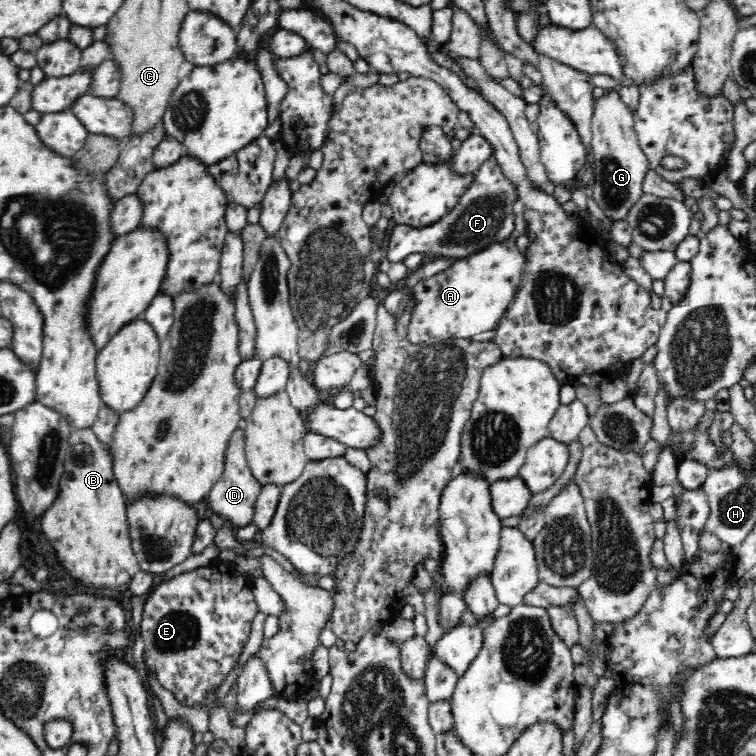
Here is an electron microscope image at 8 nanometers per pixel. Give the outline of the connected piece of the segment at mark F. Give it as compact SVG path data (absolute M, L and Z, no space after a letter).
M492 156L476 171L474 184L458 200L457 207L437 223L414 228L397 224L392 228L386 257L391 263L403 262L415 252L430 253L432 258L456 260L486 248L494 241L503 241L514 231L514 211L518 208L515 188L502 174Z

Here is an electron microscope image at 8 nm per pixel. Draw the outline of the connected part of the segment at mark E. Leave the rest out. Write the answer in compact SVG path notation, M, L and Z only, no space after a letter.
M220 562L220 566L214 568L198 567L176 574L149 592L140 626L146 661L162 686L169 690L180 704L190 707L199 705L203 696L220 686L236 666L240 653L248 641L251 622L259 612L252 589L248 580L240 576L236 565L234 568L226 568L224 562Z

